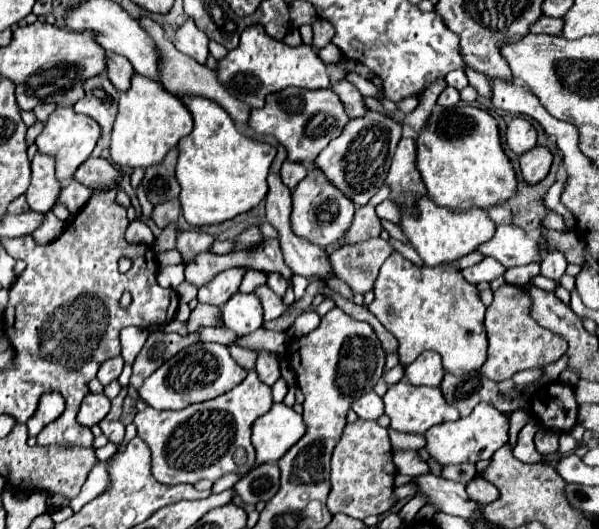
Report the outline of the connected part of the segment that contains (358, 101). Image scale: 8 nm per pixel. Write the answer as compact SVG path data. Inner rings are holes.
M342 79L342 81L334 83L330 89L332 89L332 91L340 97L340 101L344 103L344 109L348 111L348 117L360 117L360 115L364 115L366 107L364 107L362 95L360 95L360 91L358 91L356 87L352 87L352 83L348 83L346 79Z

